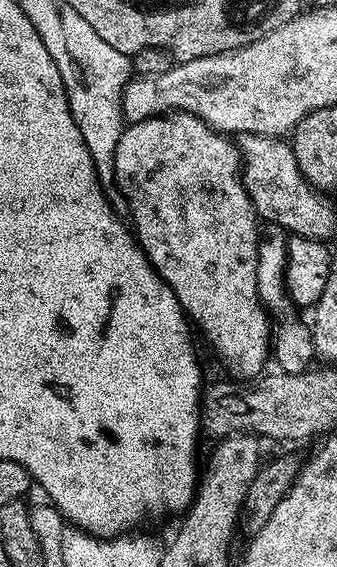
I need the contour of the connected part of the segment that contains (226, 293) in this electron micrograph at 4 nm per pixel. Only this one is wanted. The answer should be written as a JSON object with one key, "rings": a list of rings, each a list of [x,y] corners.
{"rings":[[[164,113],[160,117],[146,118],[142,122],[126,125],[125,129],[121,131],[121,139],[115,148],[116,187],[121,191],[121,196],[127,200],[131,226],[135,231],[135,237],[141,246],[142,252],[149,257],[149,263],[157,270],[157,275],[175,292],[175,296],[185,310],[186,315],[196,325],[197,322],[201,325],[202,330],[209,337],[210,344],[217,349],[218,356],[225,361],[226,368],[234,374],[230,375],[237,380],[253,380],[266,369],[266,367],[264,368],[265,361],[268,358],[270,361],[271,330],[269,334],[270,315],[262,306],[261,298],[257,295],[257,244],[259,241],[257,222],[259,223],[259,215],[253,209],[253,201],[250,200],[249,193],[245,191],[245,186],[241,183],[242,169],[238,143],[232,137],[220,132],[220,130],[214,130],[202,119],[187,113]]]}

